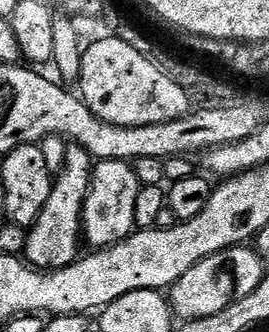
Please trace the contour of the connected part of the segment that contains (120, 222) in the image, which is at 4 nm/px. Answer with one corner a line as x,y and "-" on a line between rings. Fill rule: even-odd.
102,159
93,166
92,180
86,193
84,211
80,214
82,239
87,246
89,243
89,248
109,247
137,230
134,221
134,205
138,201
140,188
136,168
131,162
123,159
114,161

